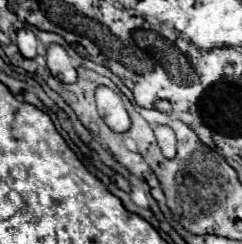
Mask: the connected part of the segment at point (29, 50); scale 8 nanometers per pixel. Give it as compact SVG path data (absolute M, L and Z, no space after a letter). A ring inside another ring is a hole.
M22 28L22 30L18 30L16 46L18 46L18 50L20 50L20 54L24 58L34 58L36 48L38 48L38 40L36 40L36 36L34 36L34 32L30 28Z

